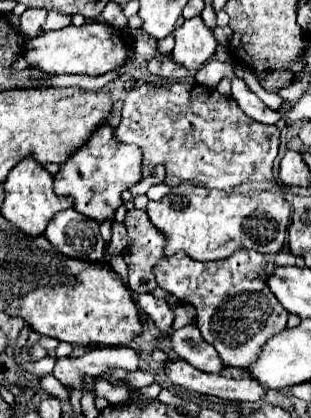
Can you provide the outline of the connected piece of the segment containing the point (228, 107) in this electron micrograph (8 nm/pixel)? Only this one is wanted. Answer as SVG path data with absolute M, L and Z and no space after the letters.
M176 81L160 87L146 83L132 89L124 101L122 121L114 129L114 137L122 143L134 143L142 149L144 175L150 175L150 171L154 171L158 165L164 165L166 167L164 183L170 187L176 187L180 183L192 183L200 187L214 187L238 193L246 191L278 193L282 189L278 187L272 171L272 163L278 155L280 131L274 125L262 125L254 123L252 119L246 119L246 115L242 115L240 107L234 103L232 97L220 95L216 89L202 87L198 83Z

